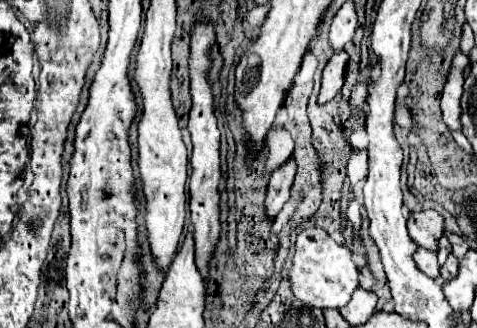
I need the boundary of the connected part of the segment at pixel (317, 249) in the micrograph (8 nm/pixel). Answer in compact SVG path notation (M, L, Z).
M309 227L297 235L297 247L289 279L295 297L303 303L319 309L343 309L359 287L359 275L361 271L359 265L353 261L353 253L347 247L337 245L327 235L327 231L319 227Z

